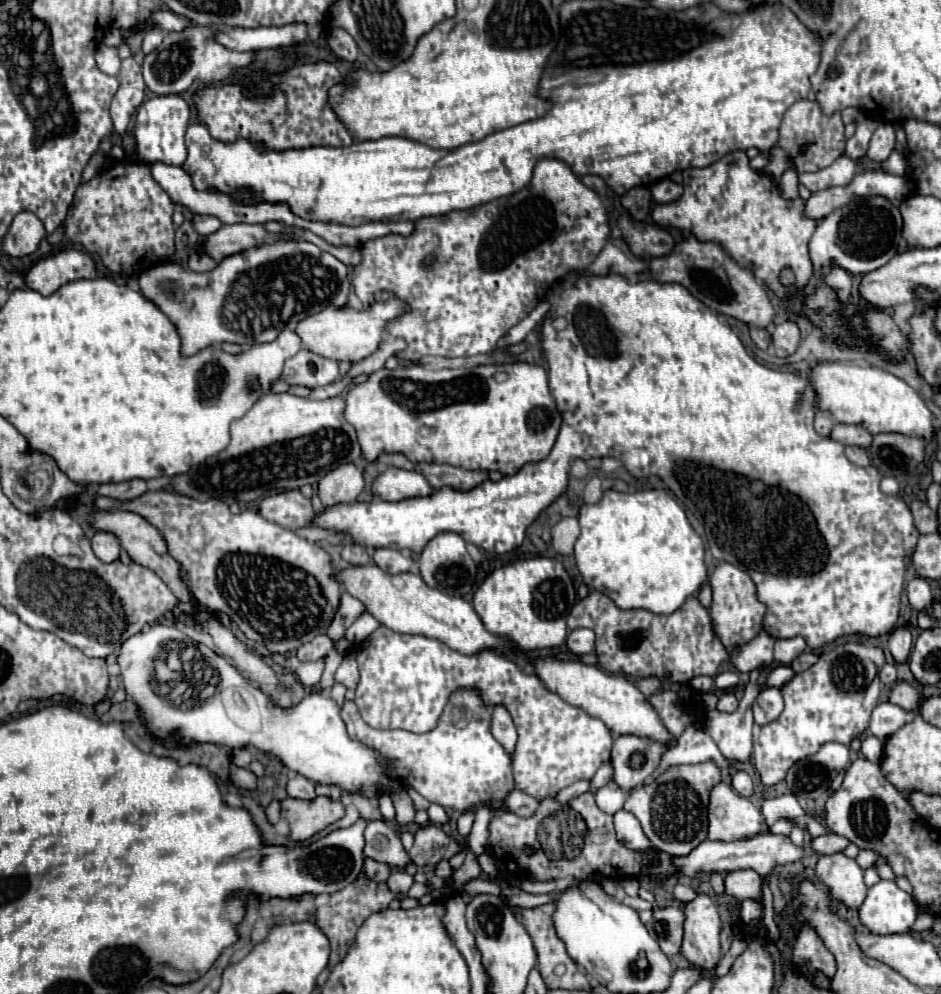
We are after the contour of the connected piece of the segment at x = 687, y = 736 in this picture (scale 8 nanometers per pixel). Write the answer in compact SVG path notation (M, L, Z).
M698 725L688 727L682 737L678 739L678 743L668 749L660 761L660 767L654 771L654 777L660 775L664 769L672 767L672 765L682 765L682 763L702 763L714 759L722 769L724 767L732 767L732 761L728 761L716 747L716 743L710 739L710 735L706 735L704 729L700 729Z

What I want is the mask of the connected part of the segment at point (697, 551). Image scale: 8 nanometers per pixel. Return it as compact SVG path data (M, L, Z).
M606 489L594 505L582 505L578 513L580 537L574 547L576 567L584 583L608 595L622 609L646 609L652 613L674 613L686 597L694 595L706 581L704 545L690 527L682 507L662 489L644 489L636 493L620 493Z

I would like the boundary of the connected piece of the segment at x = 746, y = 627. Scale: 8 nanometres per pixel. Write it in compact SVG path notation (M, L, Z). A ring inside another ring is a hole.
M720 563L710 577L710 585L714 593L710 605L714 631L720 635L728 649L732 649L736 643L750 641L754 633L758 633L758 629L762 627L762 617L766 613L766 607L756 599L756 585L750 579L750 575L730 563Z

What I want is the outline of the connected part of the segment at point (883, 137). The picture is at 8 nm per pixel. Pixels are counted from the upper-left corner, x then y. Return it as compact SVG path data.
M880 123L880 127L870 139L866 155L874 161L884 161L892 151L894 151L894 129L890 123Z

